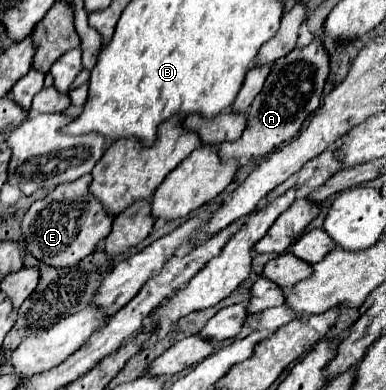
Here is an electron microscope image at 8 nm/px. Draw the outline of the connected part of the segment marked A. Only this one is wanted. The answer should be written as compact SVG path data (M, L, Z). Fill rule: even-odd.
M313 37L313 41L305 47L295 47L289 55L275 61L275 67L271 71L271 65L253 65L245 77L245 83L233 103L233 111L245 111L249 123L243 131L243 135L235 141L225 141L219 147L219 155L223 159L253 159L263 157L271 153L275 147L279 147L285 141L291 141L303 127L303 121L317 111L323 85L329 73L329 53L323 47L323 41L319 37ZM265 83L265 87L263 87ZM263 87L263 91L261 91ZM255 99L255 101L253 101Z

